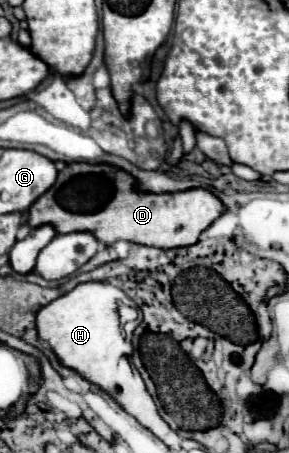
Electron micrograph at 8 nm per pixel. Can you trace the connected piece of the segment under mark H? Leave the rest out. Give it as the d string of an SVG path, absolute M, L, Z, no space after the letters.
M81 282L71 292L55 298L47 306L43 306L37 314L37 332L39 338L49 342L53 352L59 356L63 366L77 370L81 376L85 376L89 382L101 386L105 392L115 396L115 366L119 362L121 354L121 322L119 322L119 288L115 288L109 282Z

